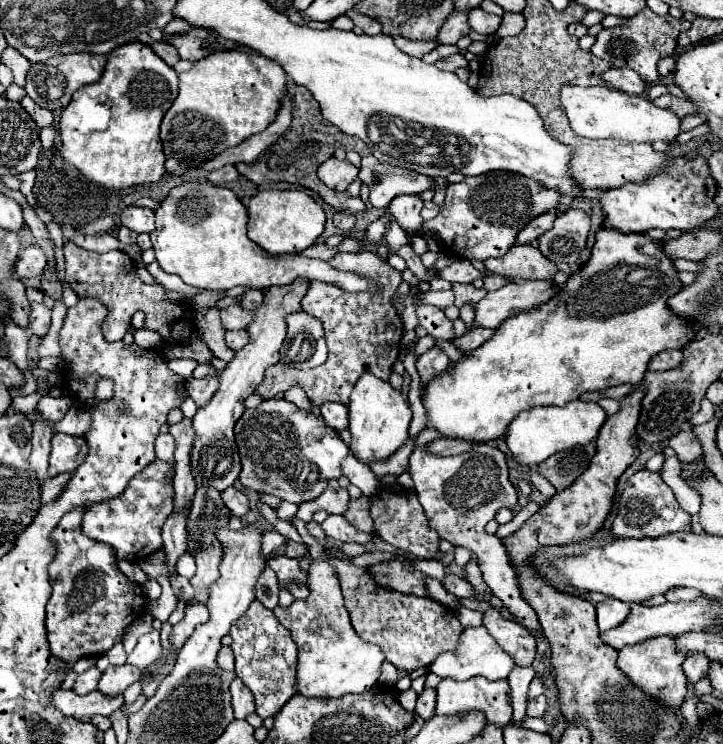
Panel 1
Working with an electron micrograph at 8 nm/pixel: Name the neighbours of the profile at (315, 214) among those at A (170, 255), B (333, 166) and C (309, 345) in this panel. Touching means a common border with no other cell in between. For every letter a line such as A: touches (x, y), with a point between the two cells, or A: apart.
A: touches (259, 244)
B: apart
C: apart

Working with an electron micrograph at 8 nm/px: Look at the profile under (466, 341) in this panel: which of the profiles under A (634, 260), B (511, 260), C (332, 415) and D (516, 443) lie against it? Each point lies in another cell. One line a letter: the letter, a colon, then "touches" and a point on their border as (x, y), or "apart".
A: touches (481, 344)
B: apart
C: apart
D: apart

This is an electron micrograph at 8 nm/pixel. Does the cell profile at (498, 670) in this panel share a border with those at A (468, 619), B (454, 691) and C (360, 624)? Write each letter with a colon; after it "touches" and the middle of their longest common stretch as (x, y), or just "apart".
A: touches (472, 627)
B: touches (474, 676)
C: touches (449, 650)

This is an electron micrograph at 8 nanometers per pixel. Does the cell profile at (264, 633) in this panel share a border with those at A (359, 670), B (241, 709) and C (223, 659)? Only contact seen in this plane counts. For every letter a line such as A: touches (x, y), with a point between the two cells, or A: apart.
A: touches (296, 644)
B: touches (249, 689)
C: touches (233, 658)

